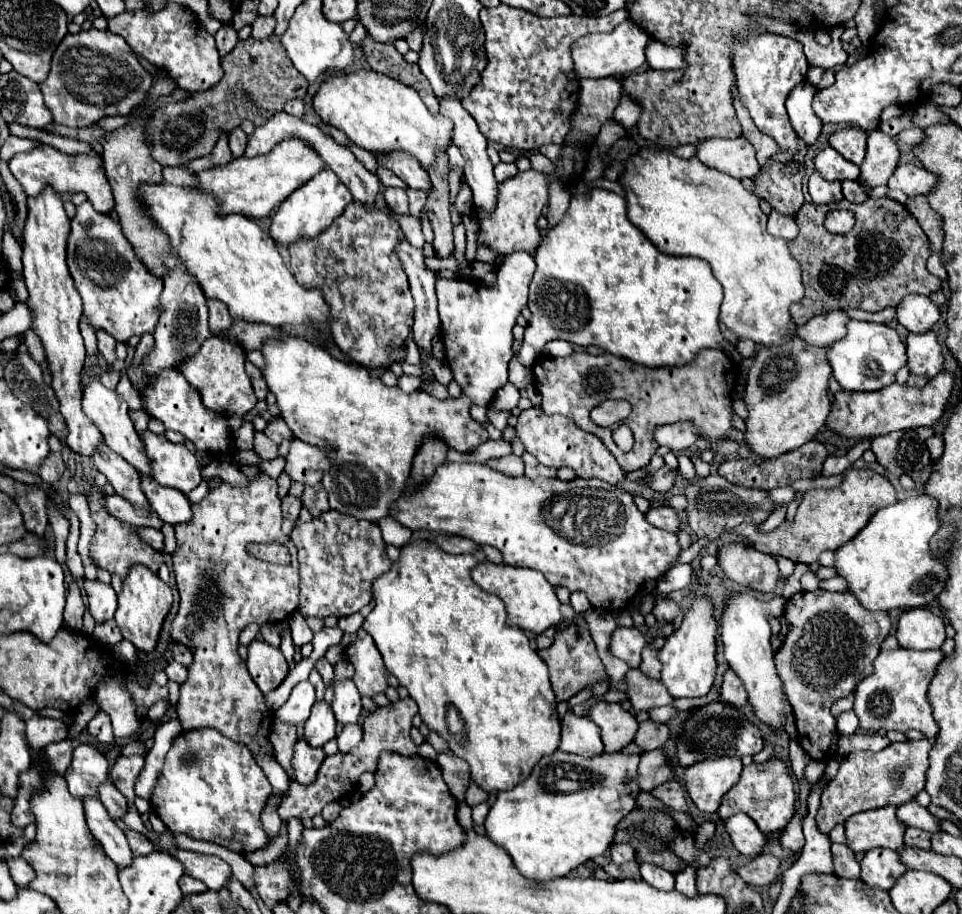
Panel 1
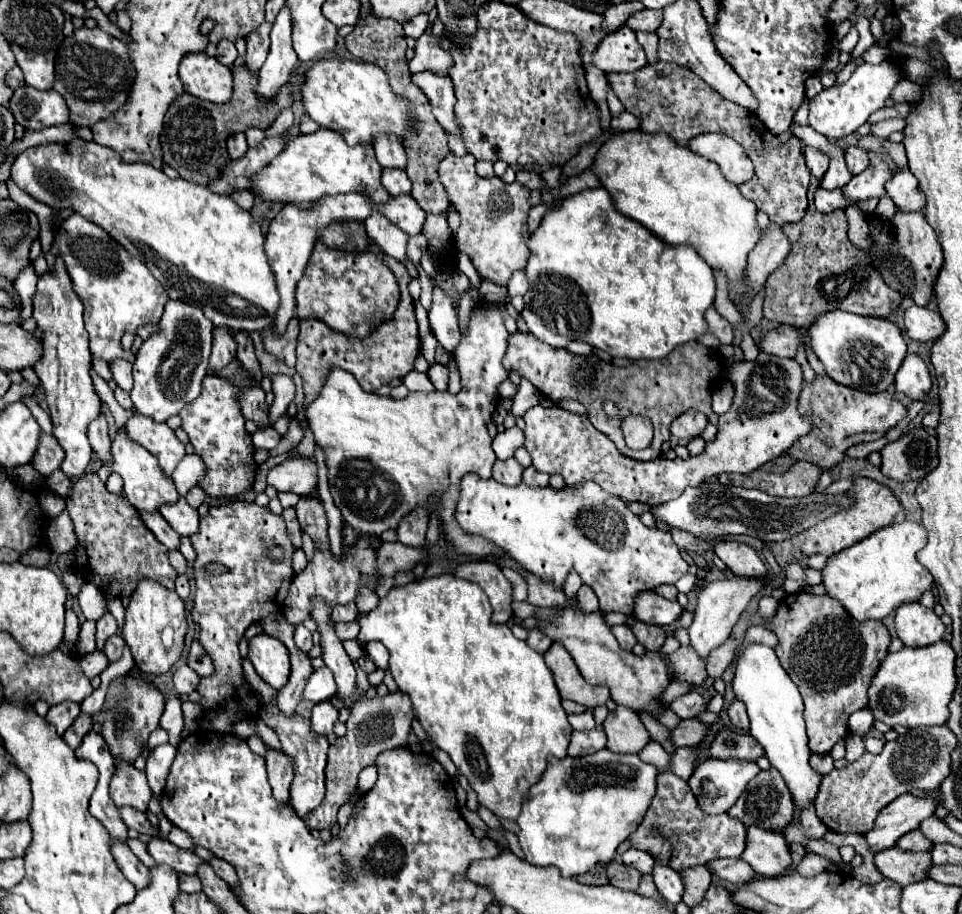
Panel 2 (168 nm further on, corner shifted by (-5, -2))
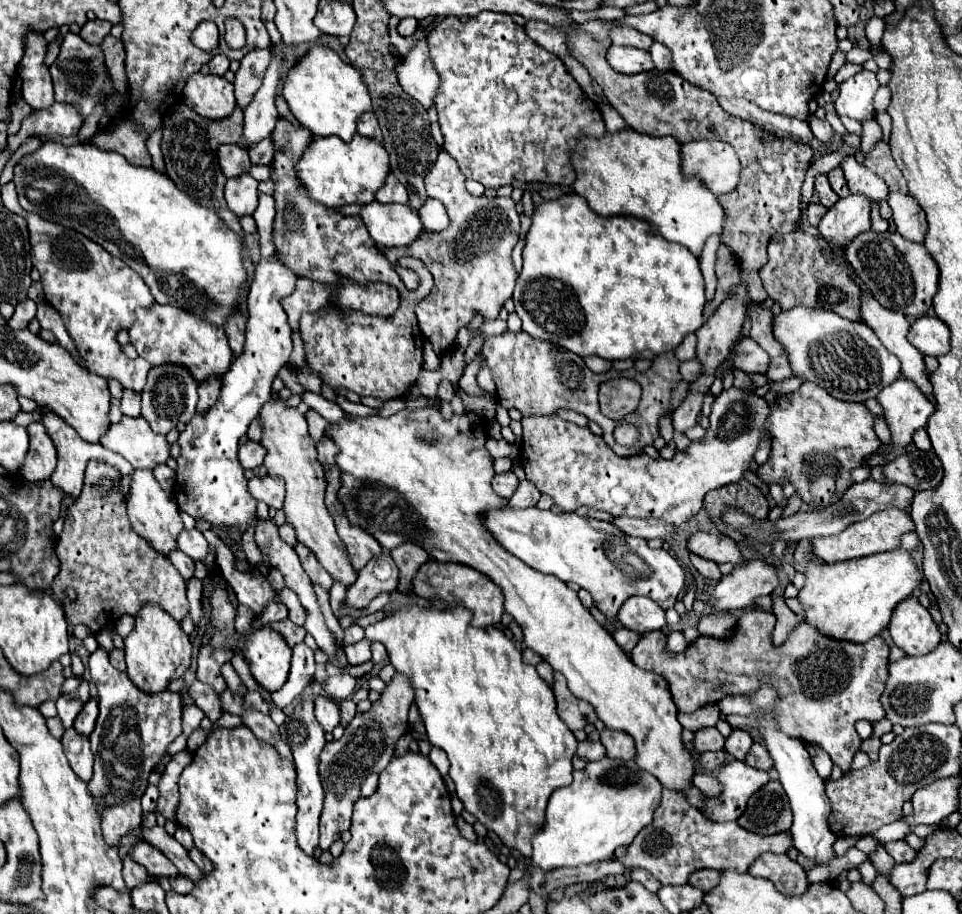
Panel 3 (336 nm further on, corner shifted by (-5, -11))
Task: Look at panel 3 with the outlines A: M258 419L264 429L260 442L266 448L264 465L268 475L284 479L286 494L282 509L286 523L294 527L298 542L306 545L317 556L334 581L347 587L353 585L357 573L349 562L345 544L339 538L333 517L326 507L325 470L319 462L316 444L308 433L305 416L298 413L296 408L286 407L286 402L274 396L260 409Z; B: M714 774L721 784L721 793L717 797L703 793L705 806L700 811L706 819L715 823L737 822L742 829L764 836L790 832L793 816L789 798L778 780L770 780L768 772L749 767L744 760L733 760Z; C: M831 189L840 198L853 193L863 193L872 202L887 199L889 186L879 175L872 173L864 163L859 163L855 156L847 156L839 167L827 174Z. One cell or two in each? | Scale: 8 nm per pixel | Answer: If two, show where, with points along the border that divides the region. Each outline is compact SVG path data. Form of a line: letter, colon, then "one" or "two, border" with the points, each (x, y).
A: one
B: two, border (769, 779), (747, 800), (744, 809), (736, 819), (737, 821)
C: two, border (840, 166), (845, 180), (850, 193)

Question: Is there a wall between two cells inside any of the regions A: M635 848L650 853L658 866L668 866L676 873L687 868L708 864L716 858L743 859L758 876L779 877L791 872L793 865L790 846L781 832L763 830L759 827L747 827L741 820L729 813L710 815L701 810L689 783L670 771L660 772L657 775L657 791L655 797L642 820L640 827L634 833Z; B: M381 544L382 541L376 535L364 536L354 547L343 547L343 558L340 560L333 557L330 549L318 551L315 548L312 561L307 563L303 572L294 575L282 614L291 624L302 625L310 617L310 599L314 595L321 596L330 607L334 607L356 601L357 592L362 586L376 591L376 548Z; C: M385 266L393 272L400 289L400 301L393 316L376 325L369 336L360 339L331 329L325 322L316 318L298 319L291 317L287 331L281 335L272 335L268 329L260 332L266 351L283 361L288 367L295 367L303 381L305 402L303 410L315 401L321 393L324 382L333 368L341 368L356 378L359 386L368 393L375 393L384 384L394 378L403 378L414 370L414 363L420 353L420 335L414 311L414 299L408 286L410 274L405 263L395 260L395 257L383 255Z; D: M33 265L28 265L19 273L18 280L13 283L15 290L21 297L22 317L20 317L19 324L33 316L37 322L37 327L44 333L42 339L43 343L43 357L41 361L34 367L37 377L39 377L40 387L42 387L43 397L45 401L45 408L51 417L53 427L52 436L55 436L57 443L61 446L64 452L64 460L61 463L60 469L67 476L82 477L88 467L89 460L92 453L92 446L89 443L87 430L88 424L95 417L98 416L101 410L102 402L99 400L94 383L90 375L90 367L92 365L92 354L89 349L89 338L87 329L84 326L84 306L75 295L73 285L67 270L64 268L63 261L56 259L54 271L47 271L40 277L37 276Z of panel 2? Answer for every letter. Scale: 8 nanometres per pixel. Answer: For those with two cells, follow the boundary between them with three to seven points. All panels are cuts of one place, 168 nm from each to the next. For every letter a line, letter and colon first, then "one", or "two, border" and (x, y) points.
A: two, border (748, 827), (746, 829), (745, 845), (740, 856), (741, 858)
B: one
C: two, border (300, 319), (295, 346), (295, 366)
D: two, border (38, 277), (32, 299), (32, 315)

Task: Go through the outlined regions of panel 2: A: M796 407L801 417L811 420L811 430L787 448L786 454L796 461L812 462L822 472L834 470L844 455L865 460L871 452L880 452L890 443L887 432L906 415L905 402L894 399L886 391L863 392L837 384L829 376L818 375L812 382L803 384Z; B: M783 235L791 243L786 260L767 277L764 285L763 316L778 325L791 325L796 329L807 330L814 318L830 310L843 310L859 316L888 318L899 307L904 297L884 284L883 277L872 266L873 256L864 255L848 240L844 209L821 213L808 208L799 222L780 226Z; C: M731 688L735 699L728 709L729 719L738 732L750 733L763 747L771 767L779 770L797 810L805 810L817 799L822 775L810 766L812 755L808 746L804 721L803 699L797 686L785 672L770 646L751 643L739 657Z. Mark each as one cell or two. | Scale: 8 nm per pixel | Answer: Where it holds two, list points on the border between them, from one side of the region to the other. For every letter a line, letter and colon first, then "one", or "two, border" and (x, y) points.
A: two, border (885, 436), (882, 435), (871, 441), (851, 445), (844, 452), (845, 454)
B: one
C: two, border (735, 699), (739, 699), (745, 708), (750, 732)

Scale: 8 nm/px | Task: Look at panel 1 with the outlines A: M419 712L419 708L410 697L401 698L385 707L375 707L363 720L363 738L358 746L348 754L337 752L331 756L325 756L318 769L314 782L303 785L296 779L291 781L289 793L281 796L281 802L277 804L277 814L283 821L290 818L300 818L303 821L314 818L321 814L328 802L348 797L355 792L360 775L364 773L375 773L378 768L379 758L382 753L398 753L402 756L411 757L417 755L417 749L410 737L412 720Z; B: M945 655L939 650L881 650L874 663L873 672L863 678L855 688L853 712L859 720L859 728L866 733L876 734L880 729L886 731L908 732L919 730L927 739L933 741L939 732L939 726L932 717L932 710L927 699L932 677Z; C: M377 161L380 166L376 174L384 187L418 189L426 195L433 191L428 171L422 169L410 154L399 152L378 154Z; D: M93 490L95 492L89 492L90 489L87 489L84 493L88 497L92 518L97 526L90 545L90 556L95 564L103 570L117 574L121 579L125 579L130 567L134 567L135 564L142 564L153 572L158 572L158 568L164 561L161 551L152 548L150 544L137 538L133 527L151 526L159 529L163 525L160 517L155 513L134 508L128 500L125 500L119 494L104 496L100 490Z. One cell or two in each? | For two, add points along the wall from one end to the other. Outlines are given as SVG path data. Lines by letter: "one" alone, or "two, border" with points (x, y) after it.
A: one
B: one
C: two, border (380, 166), (391, 170), (409, 187)
D: two, border (104, 496), (104, 508), (111, 515), (126, 521), (132, 527)

